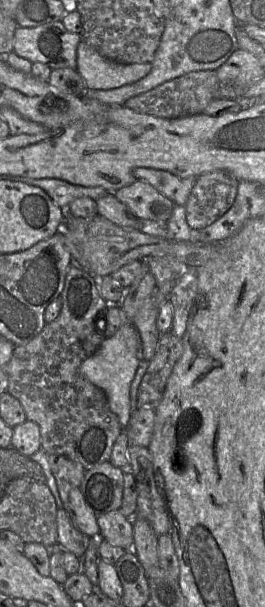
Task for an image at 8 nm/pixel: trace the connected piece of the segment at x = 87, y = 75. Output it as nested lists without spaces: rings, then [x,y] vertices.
[[[82,39],[77,47],[76,69],[88,89],[109,90],[142,79],[151,71],[152,64],[123,64],[111,61]]]

